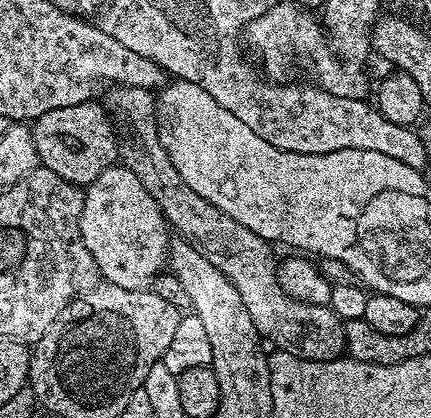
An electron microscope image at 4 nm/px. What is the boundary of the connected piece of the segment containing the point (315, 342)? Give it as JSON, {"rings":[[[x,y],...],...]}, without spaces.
{"rings":[[[114,86],[107,92],[110,93],[104,99],[104,107],[120,141],[121,167],[132,170],[132,174],[140,178],[140,186],[152,194],[166,217],[167,225],[180,234],[181,239],[189,240],[200,254],[204,254],[204,258],[208,258],[208,262],[212,262],[212,266],[220,270],[220,274],[224,274],[224,278],[228,278],[228,282],[232,282],[232,286],[236,286],[248,314],[252,314],[259,336],[269,343],[271,340],[277,351],[302,360],[339,359],[346,352],[346,330],[337,314],[325,304],[312,306],[284,294],[276,282],[278,260],[271,241],[252,234],[248,226],[240,226],[240,222],[228,218],[224,210],[200,198],[200,194],[180,178],[180,170],[172,166],[172,158],[168,158],[168,150],[164,150],[158,137],[155,93],[149,88],[134,86]]]}

